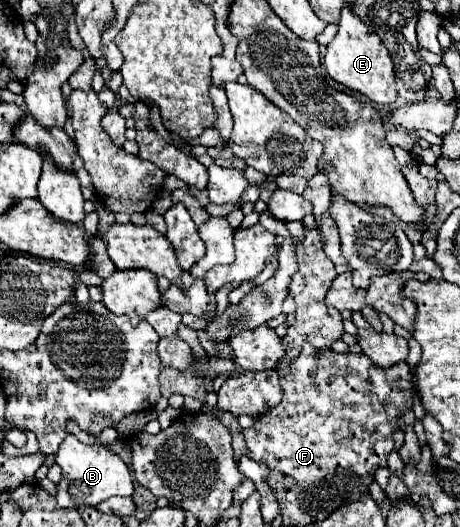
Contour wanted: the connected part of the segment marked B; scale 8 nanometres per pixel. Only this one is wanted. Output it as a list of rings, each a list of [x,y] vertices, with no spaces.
[[[68,434],[60,444],[56,454],[56,464],[62,468],[62,480],[58,482],[56,500],[62,508],[80,508],[80,506],[98,506],[110,496],[132,496],[132,476],[128,466],[114,456],[106,446],[88,446]]]

